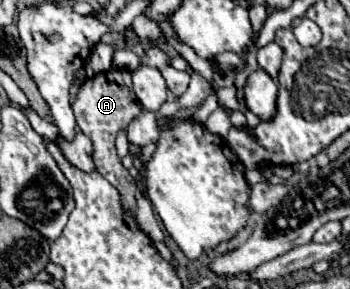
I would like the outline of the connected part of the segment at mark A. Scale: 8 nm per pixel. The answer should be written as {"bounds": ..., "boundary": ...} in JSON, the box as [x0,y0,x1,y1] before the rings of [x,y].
{"bounds":[72,70,142,132],"boundary":[[[126,70],[102,72],[94,78],[84,80],[78,90],[76,102],[72,104],[78,126],[92,128],[92,132],[118,132],[120,128],[126,128],[141,109],[142,105],[130,86],[130,72]]]}

